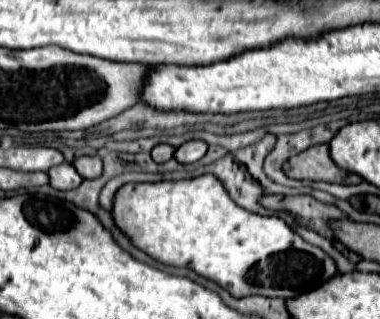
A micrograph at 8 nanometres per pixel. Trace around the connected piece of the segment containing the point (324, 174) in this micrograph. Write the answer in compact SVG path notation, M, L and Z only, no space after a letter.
M313 146L285 164L285 174L297 180L321 180L321 182L337 182L343 184L347 172L339 168L331 156L329 146Z

